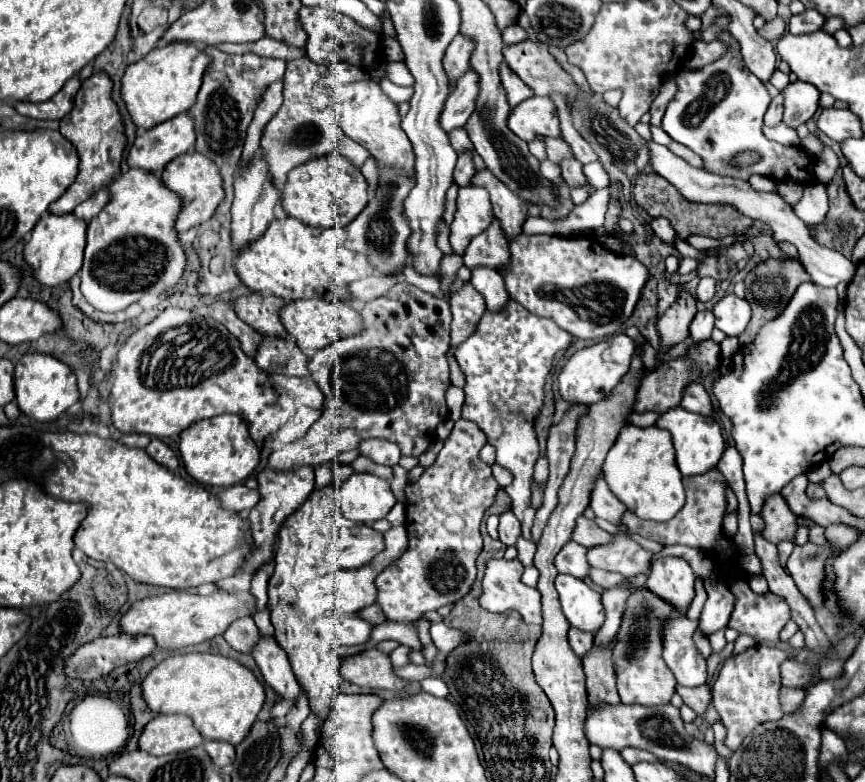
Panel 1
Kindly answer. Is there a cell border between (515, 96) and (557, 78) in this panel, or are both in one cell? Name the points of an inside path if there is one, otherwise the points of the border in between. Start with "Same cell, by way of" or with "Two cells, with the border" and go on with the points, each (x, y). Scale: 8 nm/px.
Two cells, with the border (505, 61), (511, 68), (511, 71), (516, 76), (519, 76), (519, 79), (525, 85), (528, 85), (528, 88), (531, 88), (534, 94)

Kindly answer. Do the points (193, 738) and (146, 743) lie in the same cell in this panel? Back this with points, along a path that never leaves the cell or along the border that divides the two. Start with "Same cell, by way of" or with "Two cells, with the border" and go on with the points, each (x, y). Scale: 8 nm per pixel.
Same cell, by way of (184, 742), (164, 739)

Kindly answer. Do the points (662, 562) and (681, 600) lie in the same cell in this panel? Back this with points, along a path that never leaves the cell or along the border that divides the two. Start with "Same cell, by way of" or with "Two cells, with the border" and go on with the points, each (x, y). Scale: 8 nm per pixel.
Same cell, by way of (662, 583)

